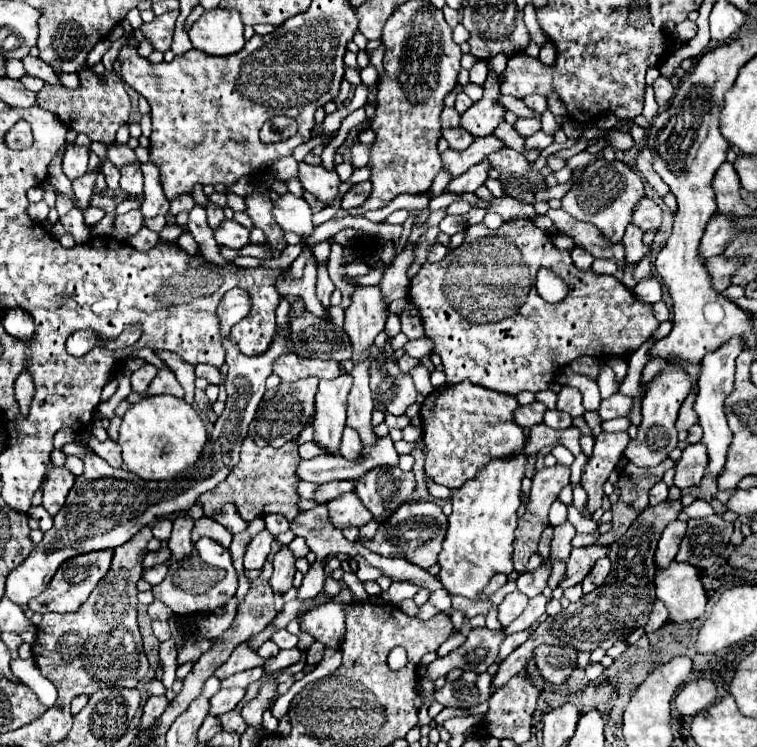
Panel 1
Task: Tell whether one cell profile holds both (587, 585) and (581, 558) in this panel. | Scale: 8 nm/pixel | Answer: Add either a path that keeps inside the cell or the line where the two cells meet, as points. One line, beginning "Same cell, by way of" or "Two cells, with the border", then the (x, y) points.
Two cells, with the border (582, 582), (592, 570), (595, 562), (607, 556)

